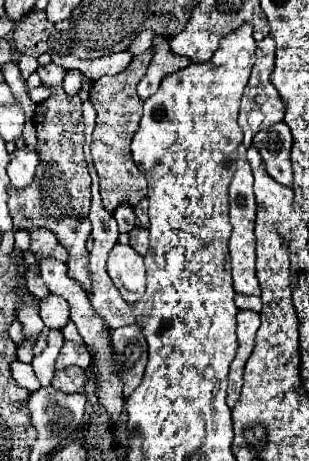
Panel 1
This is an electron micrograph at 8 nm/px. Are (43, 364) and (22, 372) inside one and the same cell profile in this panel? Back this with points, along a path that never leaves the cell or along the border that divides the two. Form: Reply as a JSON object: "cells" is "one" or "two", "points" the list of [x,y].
{"cells":"two","points":[[31,364],[33,366],[35,375],[39,380],[40,388]]}

